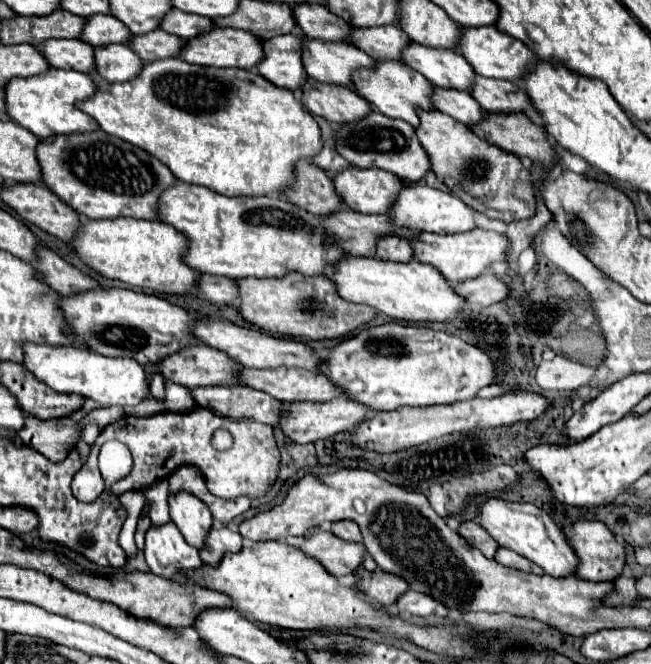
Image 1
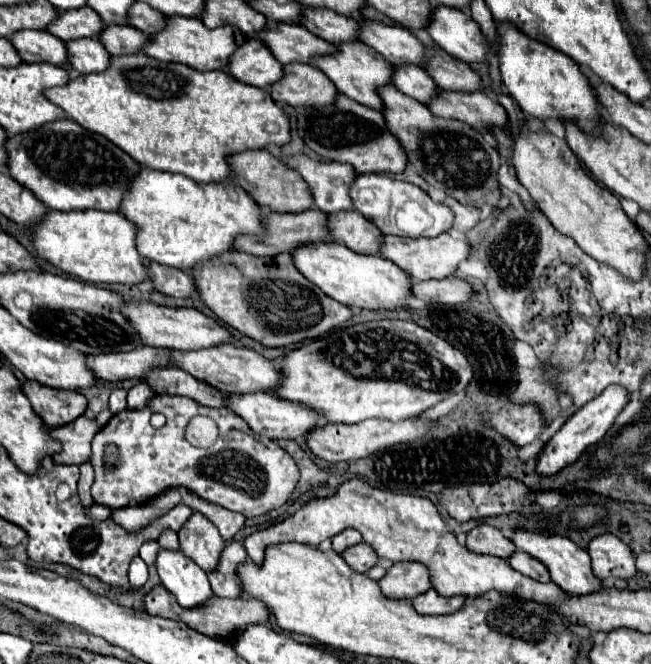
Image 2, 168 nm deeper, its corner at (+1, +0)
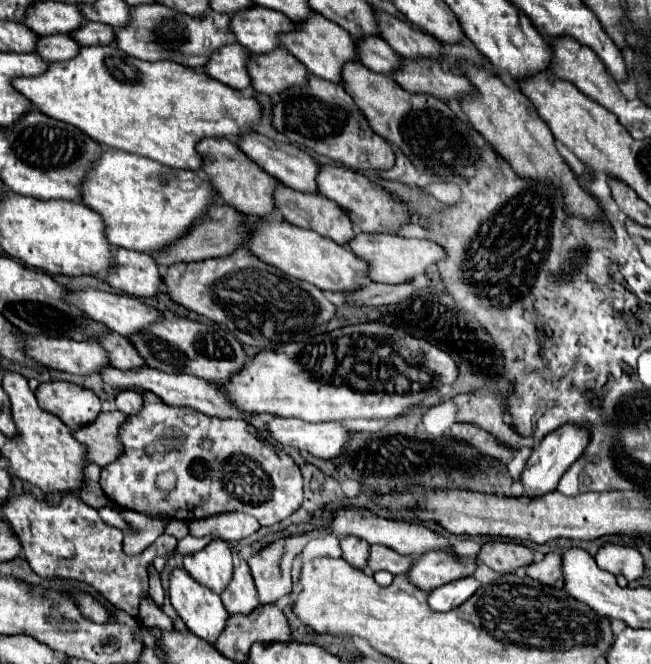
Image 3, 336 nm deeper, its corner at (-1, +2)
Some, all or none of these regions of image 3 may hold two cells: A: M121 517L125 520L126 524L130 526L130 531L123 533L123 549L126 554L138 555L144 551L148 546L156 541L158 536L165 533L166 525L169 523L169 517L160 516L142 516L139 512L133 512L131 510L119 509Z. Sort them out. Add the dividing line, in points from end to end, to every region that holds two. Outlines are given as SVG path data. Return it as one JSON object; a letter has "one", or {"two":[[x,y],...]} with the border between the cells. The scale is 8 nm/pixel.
{"A":"one"}

